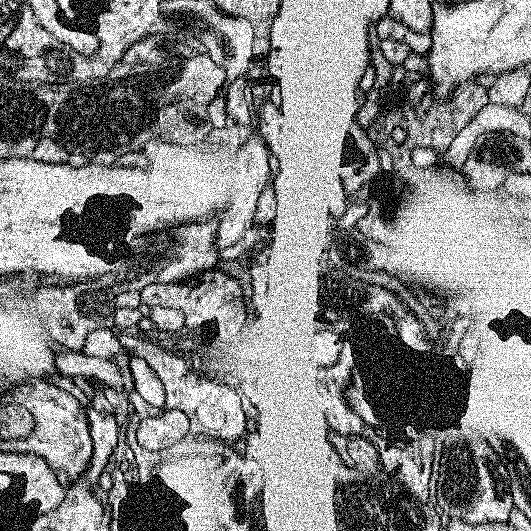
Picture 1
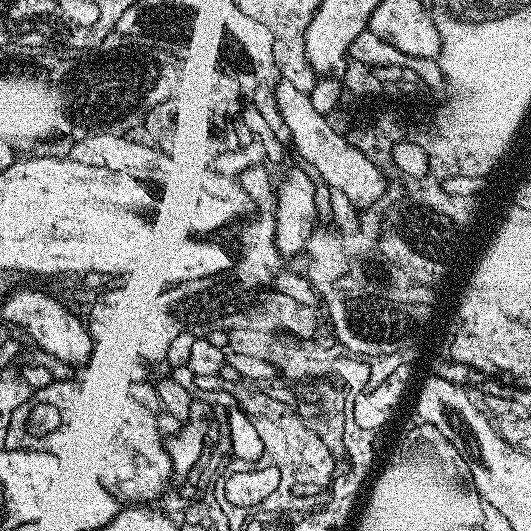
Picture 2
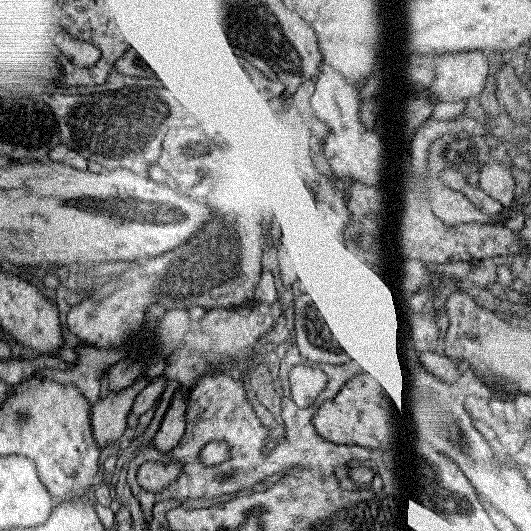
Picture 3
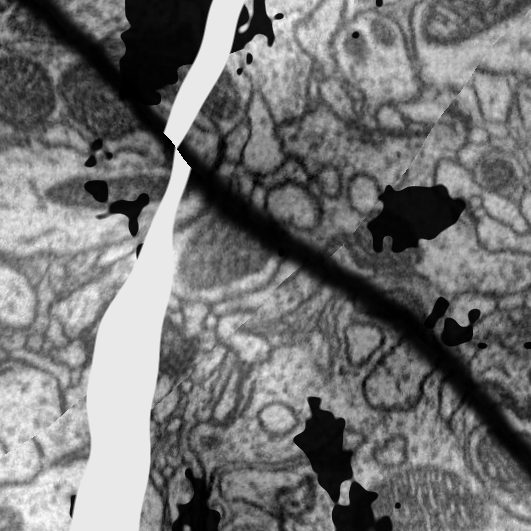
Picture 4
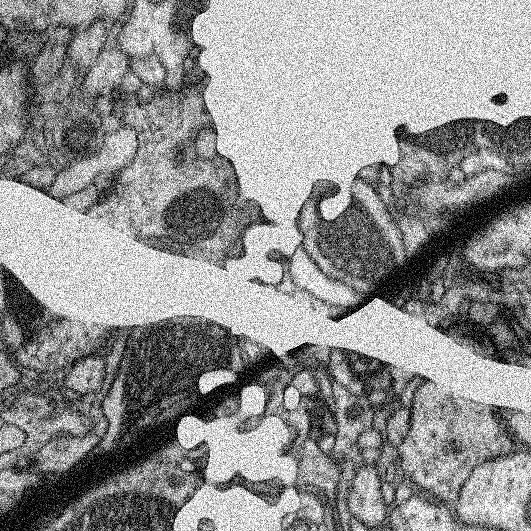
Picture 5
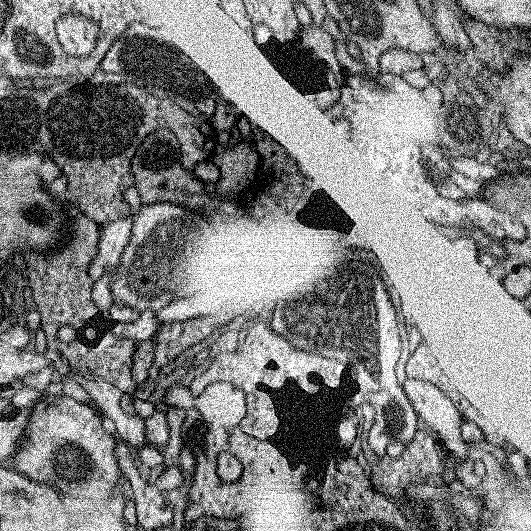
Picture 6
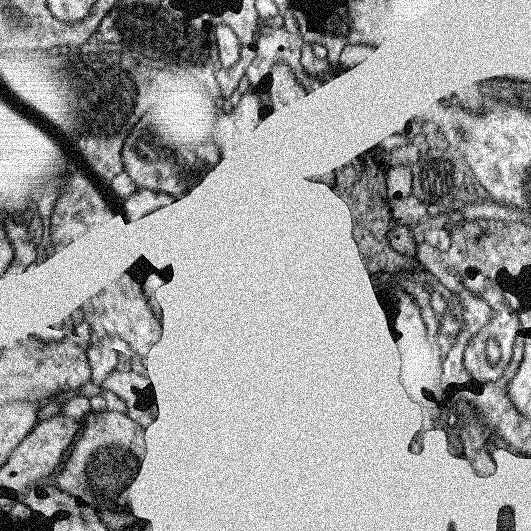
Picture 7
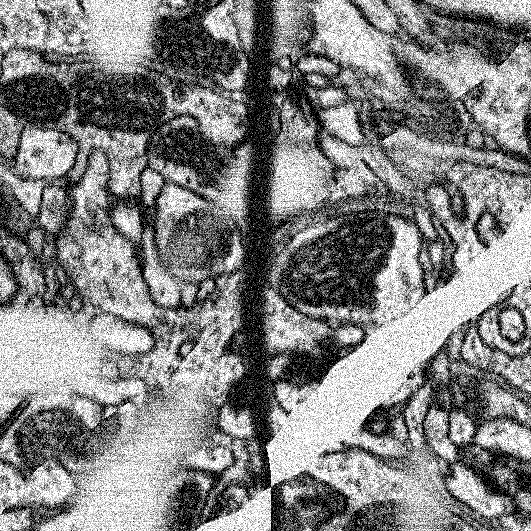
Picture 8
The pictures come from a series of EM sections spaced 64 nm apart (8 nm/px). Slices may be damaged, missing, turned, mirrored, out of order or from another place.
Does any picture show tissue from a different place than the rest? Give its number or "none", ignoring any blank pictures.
none

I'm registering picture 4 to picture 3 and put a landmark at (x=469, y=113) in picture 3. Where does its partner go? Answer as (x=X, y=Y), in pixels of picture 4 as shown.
(x=507, y=141)

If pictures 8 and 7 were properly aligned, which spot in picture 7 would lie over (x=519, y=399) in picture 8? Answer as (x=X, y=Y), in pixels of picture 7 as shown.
(x=487, y=435)

